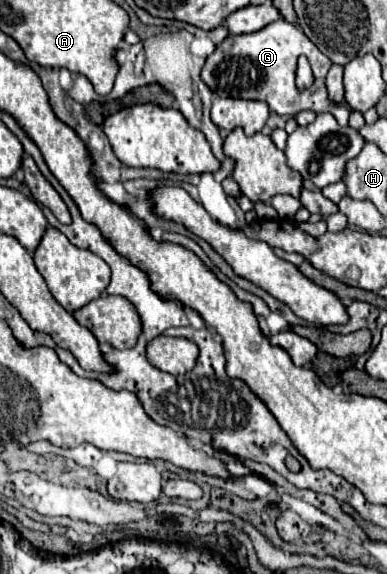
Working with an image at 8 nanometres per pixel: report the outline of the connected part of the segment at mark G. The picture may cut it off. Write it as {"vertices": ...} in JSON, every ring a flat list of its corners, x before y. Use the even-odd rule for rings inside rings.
{"vertices":[[278,19,270,23,268,27,250,35,228,35,216,47,216,51,206,59,202,67,202,79,220,97,266,101,270,111,278,115,294,115,306,109,312,109,316,113,330,111,340,125,348,125,348,115,350,115,348,109,332,103,326,93,324,79,330,67,332,67,332,61,318,51,318,47,304,35,302,29,288,23,286,19],[300,55,306,55,310,59,310,65,316,77,314,85,306,91,298,91,294,83,296,59]]}

